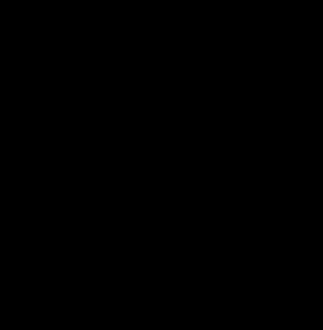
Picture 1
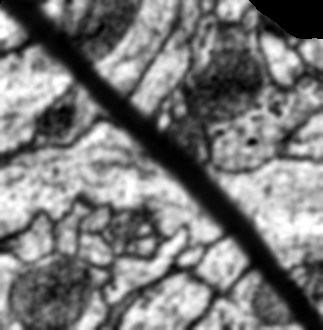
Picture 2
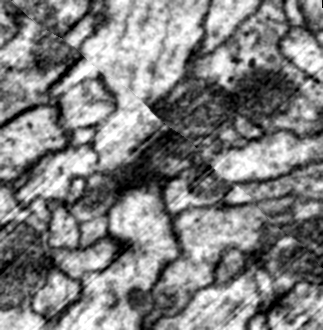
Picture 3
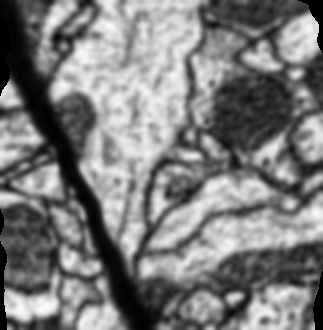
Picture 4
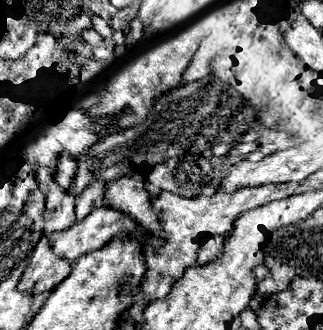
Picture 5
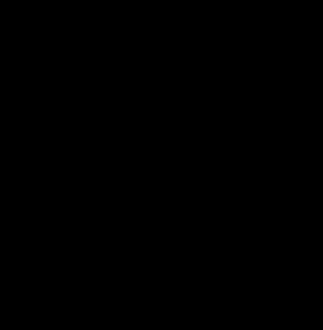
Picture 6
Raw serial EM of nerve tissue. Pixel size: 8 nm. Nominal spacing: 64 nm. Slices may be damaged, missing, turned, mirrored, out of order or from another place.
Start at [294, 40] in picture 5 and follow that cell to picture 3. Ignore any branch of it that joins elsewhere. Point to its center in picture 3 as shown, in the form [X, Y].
[301, 47]

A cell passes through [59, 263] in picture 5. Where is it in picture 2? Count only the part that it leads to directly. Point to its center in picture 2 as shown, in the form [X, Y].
[39, 235]

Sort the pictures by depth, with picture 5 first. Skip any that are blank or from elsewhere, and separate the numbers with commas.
5, 3, 2, 4

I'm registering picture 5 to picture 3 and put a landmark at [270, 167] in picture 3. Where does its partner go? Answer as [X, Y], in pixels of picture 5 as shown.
[289, 173]

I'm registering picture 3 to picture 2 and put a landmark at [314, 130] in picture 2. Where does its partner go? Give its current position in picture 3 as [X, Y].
[237, 4]

